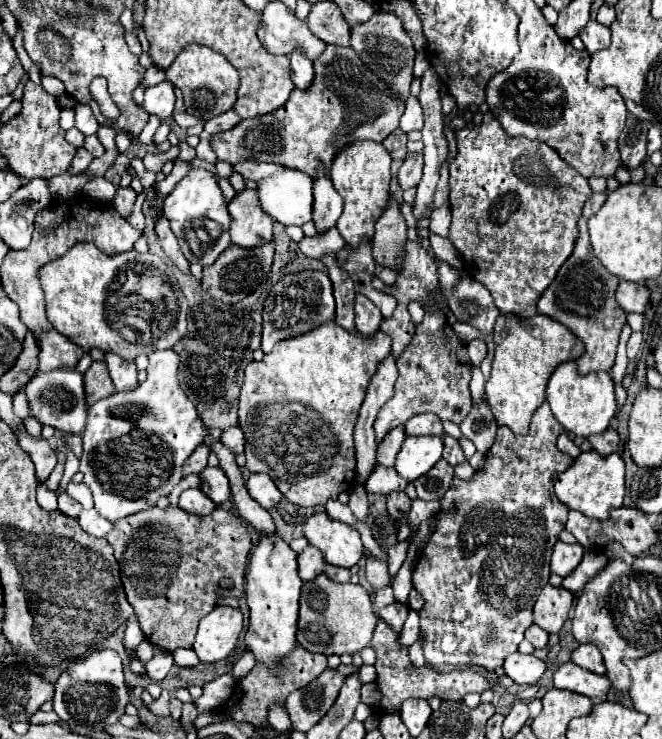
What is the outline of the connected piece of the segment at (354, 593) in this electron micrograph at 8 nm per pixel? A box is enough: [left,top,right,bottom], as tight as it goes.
[296,572,378,654]

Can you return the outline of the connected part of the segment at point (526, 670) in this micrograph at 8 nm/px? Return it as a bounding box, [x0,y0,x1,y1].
[504,652,546,686]

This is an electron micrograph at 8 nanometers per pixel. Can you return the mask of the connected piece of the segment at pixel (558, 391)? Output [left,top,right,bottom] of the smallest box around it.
[546,362,616,436]

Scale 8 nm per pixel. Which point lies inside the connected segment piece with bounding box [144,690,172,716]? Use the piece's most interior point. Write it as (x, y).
(161, 707)

